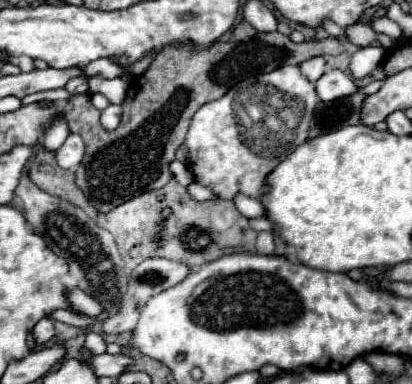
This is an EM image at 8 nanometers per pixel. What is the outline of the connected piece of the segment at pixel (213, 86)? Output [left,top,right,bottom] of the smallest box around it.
[65,22,341,212]

